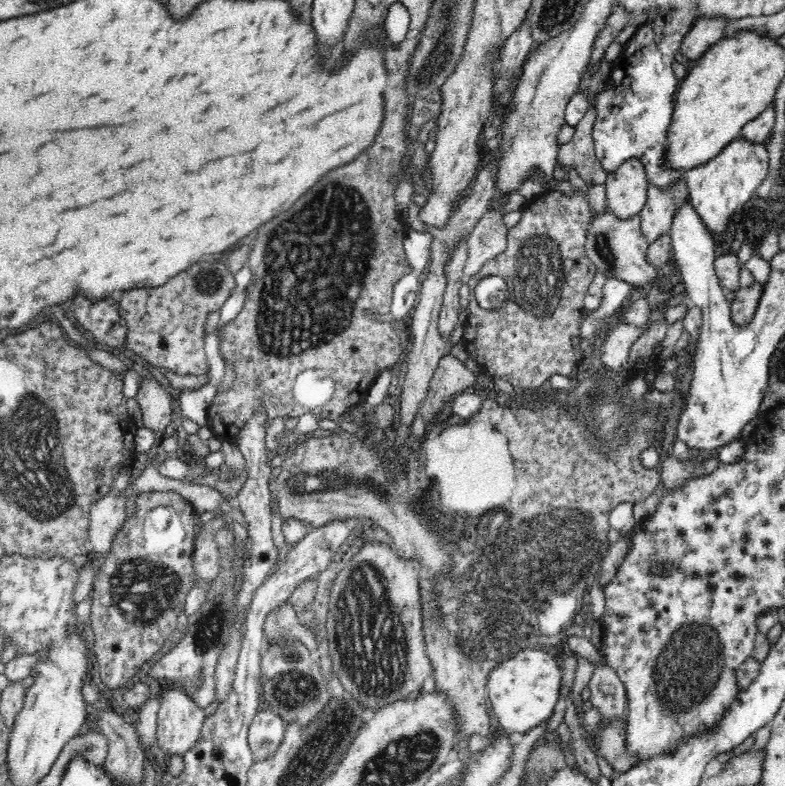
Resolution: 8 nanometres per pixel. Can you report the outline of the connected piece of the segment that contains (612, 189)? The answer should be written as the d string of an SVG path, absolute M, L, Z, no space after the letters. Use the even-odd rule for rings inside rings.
M638 159L625 160L614 172L608 173L605 194L608 211L626 220L644 208L650 183Z

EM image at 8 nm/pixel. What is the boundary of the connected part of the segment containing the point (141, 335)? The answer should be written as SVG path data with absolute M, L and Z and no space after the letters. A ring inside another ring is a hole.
M198 262L178 272L170 284L125 291L118 306L127 324L124 345L155 367L180 375L204 376L208 370L204 320L208 310L221 308L234 288L234 280L235 277L222 262Z

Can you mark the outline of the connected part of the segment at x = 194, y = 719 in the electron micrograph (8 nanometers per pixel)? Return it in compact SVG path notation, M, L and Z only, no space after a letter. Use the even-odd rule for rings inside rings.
M171 687L159 703L156 741L161 752L159 764L170 756L184 756L197 745L205 721L199 707L178 687Z

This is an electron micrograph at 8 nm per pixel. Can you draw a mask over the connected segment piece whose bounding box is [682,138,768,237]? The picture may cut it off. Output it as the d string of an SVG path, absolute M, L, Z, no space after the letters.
M736 138L720 155L682 176L688 181L690 207L694 209L710 237L730 234L730 220L746 206L754 191L768 176L767 148L764 144L747 144L741 138Z

